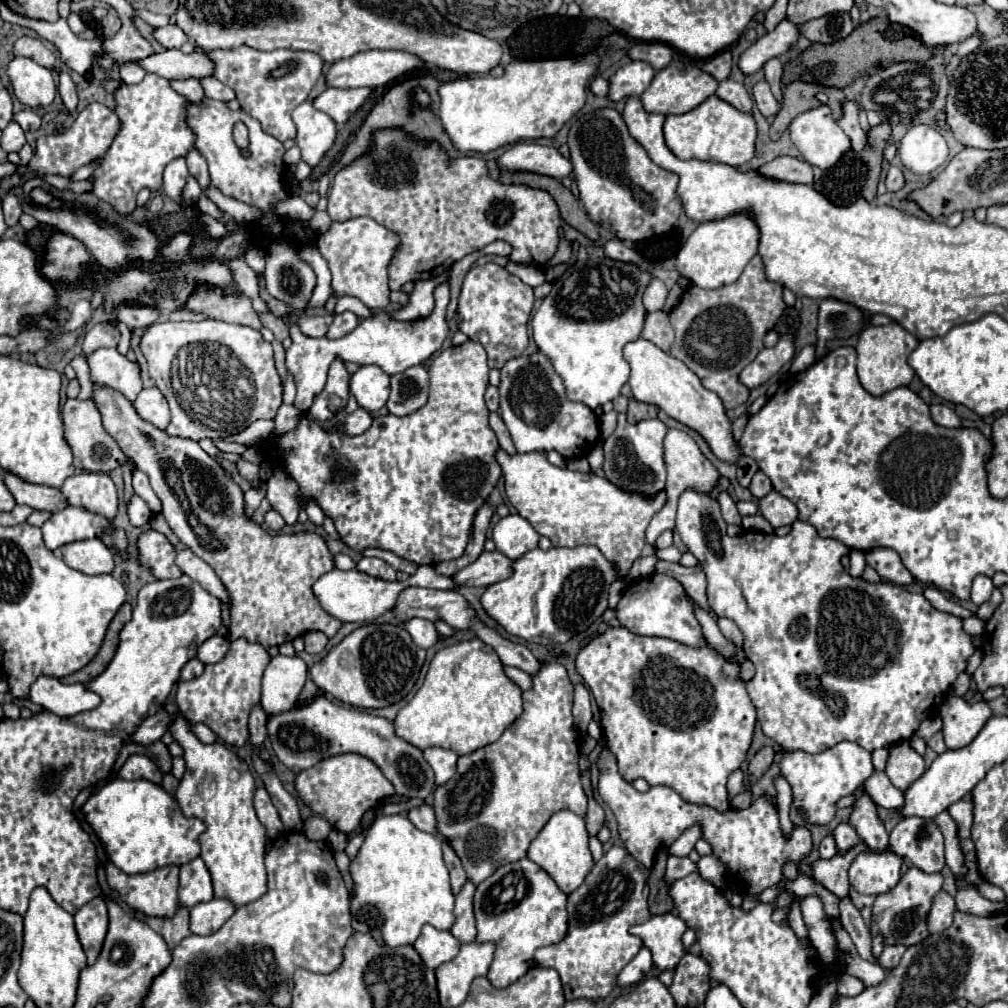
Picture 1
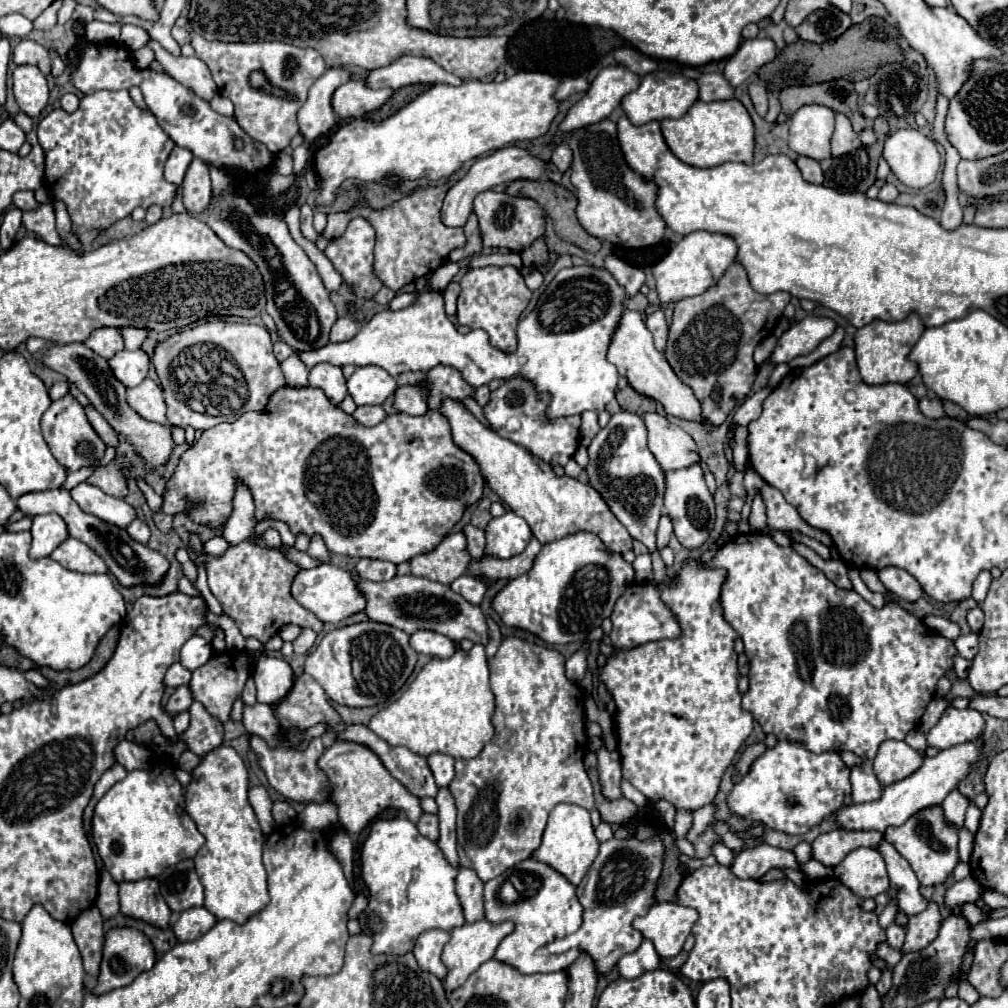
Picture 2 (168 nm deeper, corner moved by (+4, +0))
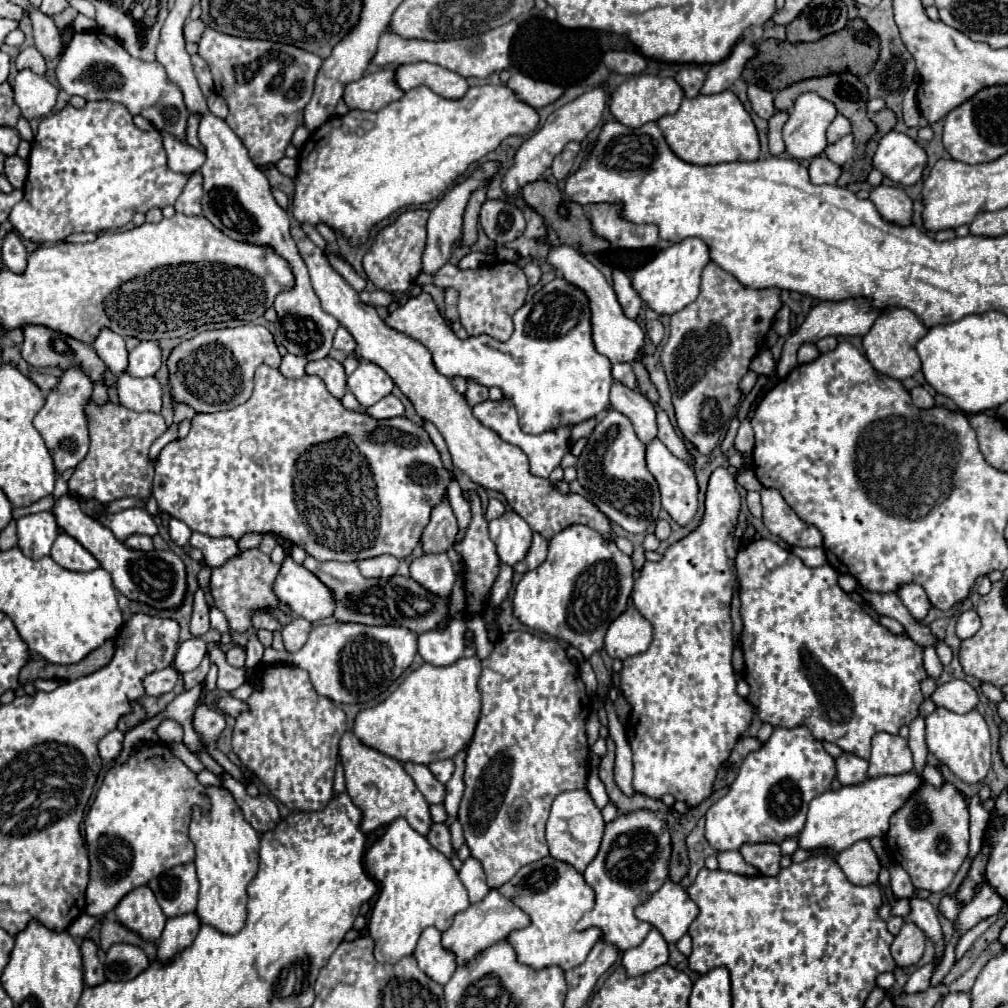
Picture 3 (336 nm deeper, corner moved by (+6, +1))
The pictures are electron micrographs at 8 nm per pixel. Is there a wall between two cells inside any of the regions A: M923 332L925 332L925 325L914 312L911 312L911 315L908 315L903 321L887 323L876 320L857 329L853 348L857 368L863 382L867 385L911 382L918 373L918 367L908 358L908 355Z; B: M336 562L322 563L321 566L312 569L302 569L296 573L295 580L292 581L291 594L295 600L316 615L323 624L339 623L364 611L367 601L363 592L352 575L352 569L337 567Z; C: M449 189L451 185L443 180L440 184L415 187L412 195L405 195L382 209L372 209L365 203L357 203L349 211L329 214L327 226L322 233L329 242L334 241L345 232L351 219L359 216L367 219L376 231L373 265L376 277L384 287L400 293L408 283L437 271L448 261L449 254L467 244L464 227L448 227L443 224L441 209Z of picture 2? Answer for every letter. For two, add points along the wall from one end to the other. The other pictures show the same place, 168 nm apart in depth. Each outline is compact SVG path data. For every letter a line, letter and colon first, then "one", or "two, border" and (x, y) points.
A: one
B: one
C: one

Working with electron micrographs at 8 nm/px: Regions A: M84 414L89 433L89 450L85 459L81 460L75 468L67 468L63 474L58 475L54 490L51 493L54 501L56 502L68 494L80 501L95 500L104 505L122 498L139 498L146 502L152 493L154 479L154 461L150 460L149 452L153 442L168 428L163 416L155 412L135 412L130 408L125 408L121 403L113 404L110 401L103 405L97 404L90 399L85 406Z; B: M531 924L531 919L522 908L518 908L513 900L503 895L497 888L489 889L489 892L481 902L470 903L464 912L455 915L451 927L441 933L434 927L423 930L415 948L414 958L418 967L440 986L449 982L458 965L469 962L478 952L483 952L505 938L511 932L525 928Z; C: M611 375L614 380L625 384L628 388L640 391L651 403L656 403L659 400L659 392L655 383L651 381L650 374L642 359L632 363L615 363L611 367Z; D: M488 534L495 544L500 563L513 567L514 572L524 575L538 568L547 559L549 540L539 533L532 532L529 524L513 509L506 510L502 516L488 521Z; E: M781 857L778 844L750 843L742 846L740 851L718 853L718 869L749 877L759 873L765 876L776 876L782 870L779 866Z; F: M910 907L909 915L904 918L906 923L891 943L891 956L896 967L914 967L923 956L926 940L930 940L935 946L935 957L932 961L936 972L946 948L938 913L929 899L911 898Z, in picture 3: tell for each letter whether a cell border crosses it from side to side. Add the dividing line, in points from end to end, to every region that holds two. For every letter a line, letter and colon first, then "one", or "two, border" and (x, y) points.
A: two, border (75, 468), (66, 482), (68, 493)
B: two, border (442, 933), (441, 943), (455, 955), (457, 965)
C: two, border (632, 363), (631, 367), (637, 381), (638, 390)
D: two, border (534, 533), (522, 560), (511, 566)
E: two, border (740, 851), (740, 855), (759, 872)
F: two, border (906, 921), (912, 921), (927, 939)

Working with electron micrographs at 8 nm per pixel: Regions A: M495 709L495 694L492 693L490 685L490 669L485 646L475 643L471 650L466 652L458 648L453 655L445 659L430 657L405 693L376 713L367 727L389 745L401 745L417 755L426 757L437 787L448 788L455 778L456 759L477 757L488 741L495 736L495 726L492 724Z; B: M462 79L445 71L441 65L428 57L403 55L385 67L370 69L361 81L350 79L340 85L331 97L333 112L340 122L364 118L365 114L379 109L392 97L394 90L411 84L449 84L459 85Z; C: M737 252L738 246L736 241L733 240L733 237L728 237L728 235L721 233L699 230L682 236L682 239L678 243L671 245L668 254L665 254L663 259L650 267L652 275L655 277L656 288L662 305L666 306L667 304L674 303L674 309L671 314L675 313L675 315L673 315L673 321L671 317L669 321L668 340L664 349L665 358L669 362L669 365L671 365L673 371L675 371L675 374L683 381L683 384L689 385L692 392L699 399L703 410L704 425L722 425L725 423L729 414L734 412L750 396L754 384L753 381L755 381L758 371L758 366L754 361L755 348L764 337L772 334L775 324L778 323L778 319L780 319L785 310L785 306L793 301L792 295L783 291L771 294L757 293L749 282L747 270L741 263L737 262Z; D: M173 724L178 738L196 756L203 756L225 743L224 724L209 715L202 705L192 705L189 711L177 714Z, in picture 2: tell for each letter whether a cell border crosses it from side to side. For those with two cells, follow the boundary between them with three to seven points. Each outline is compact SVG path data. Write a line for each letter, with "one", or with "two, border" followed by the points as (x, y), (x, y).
A: two, border (426, 757), (431, 752), (444, 752), (455, 760)
B: two, border (362, 79), (371, 88), (390, 87), (393, 90)
C: two, border (736, 262), (703, 292), (694, 296), (685, 296), (673, 302)
D: two, border (189, 711), (189, 724), (178, 735)

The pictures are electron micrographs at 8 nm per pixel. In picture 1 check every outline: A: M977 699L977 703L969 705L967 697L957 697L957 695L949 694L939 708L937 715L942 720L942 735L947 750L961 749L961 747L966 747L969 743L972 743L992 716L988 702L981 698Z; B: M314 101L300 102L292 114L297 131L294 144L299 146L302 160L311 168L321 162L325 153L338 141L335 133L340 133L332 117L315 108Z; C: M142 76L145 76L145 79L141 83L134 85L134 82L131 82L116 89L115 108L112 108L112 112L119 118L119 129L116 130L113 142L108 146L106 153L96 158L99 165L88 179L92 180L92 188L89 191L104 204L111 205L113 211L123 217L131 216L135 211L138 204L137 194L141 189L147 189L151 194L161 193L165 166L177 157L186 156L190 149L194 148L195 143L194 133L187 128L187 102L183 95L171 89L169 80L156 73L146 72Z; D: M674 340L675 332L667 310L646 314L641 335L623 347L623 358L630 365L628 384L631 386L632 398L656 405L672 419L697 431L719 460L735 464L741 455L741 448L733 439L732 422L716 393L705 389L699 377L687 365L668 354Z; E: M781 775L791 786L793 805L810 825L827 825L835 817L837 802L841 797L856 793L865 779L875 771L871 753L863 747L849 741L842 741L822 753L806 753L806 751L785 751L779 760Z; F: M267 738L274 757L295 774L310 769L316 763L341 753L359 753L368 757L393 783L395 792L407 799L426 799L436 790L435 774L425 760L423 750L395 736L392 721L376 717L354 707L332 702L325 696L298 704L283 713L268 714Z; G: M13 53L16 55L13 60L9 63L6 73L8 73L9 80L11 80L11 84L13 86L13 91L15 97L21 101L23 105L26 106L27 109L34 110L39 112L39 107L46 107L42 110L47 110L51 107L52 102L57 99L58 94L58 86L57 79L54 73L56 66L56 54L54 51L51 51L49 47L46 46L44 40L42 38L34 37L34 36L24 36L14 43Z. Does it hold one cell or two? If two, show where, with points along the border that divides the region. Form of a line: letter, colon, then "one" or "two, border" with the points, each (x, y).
A: one
B: one
C: one
D: two, border (639, 336), (647, 338), (667, 352)
E: one
F: one
G: two, border (16, 56), (26, 56), (53, 71)

